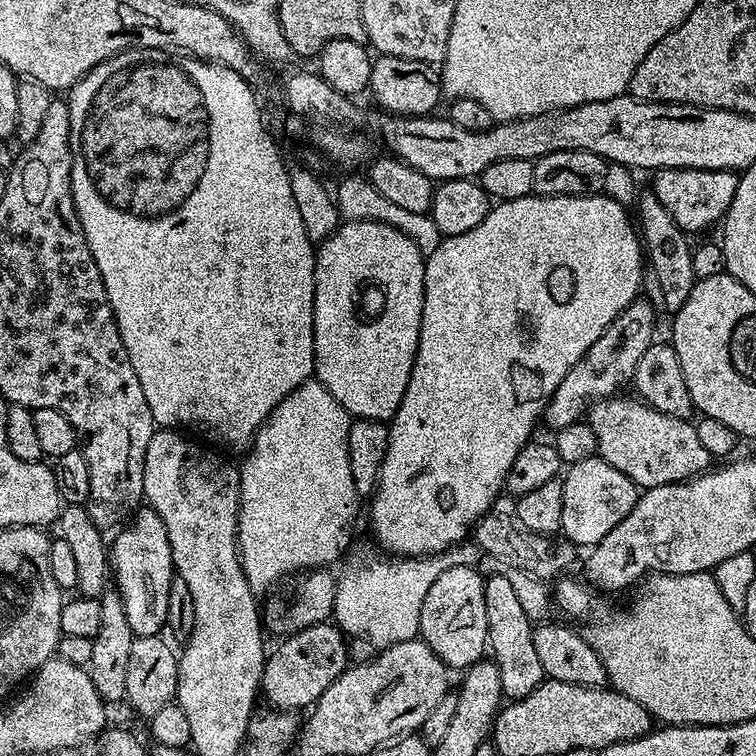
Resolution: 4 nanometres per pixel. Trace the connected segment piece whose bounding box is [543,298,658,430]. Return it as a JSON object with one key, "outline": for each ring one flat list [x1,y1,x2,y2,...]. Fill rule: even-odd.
{"outline":[[637,298,634,302,630,302,630,306,626,306,626,310,622,310,617,320,610,322,602,338,598,338,598,342,594,342,594,346,586,350,584,357,570,369,566,378,562,378,558,390,554,390,552,400,543,415,546,424,548,420,549,429,555,430,577,423,585,415,586,405,589,402,615,395,623,389,620,387,627,380,629,383,633,379,642,354,646,354,648,347,654,343,655,336,652,335,656,332,656,319,658,313,651,302,645,298]]}

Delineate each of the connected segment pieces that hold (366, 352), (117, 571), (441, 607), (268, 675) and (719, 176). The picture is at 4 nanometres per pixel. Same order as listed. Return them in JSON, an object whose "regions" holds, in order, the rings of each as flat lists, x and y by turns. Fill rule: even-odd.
{"regions":[[[350,220,341,223,316,248,316,273,314,274,314,358,316,367,314,376,320,381,321,386,347,410,349,417,357,420,391,421,402,402,402,394,406,394,406,386,410,382,422,326,425,259,426,256,420,252,419,246,406,233,395,229,394,226,380,224,378,221]],[[141,506,136,509,130,522,115,533,116,541,110,544,110,572,114,577,115,591,120,593,122,606,126,606,126,618,132,632,137,636,159,636,166,628,166,602,170,598,170,582,174,575,170,538,166,538,166,526,153,508]],[[458,562,453,568,448,568,442,574,438,574,438,579,434,581,434,586,430,586,430,591,426,594,426,602,422,602,422,614,420,615,420,631,418,633,419,639,426,642,426,646,430,646,430,650,434,650,434,654,438,654,438,658,443,664,448,665,449,669,467,670,472,665,477,664,485,655,488,648,488,627,486,626,486,590,484,589,485,577,480,576,480,572,476,568,471,568,470,565,464,562]],[[332,622,306,626,306,630,298,630,292,636,283,637,277,644,280,645,273,652,271,649,267,653,264,662,264,673,260,679,260,692,263,699,265,696,272,703,269,705,275,706,280,710,311,709,316,701,319,700,321,694,350,666,348,659,349,641,346,639,344,633]],[[662,168,655,173,650,190,670,210,670,218,686,234,700,232,711,224,719,225,728,212,730,202,738,190,738,176,734,172,715,172,701,168]]]}

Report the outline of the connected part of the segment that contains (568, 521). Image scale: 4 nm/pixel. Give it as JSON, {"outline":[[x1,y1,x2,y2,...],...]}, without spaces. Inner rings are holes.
{"outline":[[599,455,586,458,586,462,571,465,562,479,562,526,563,539,577,546,591,546,606,538,630,510,634,510,638,489,635,482,626,478,622,470,614,470,610,462,601,460]]}

